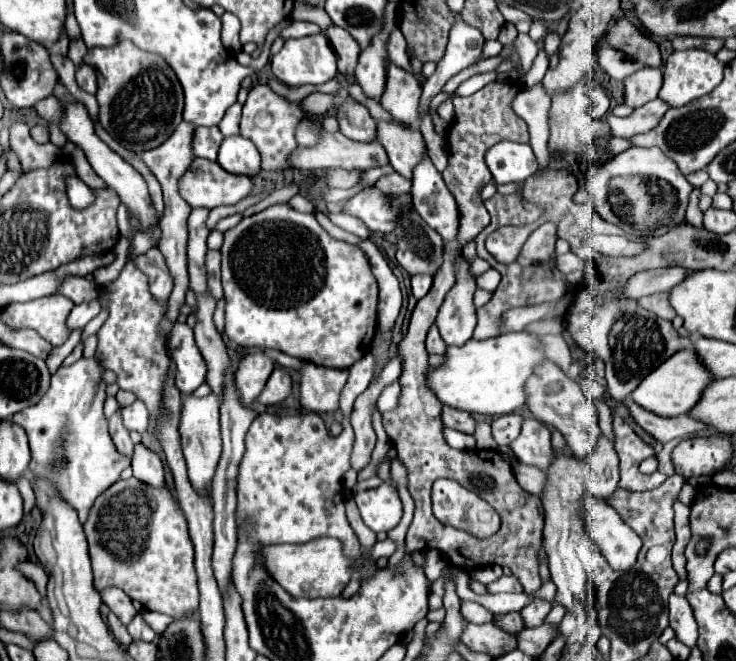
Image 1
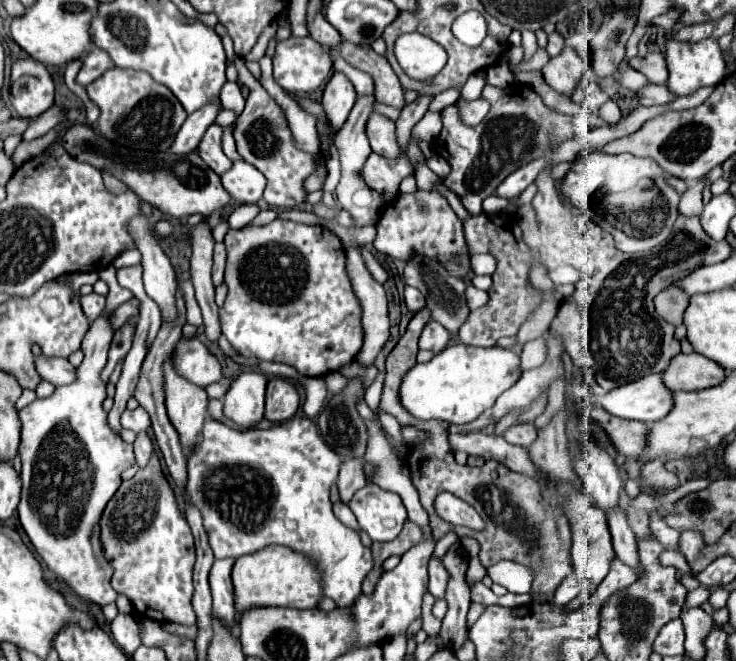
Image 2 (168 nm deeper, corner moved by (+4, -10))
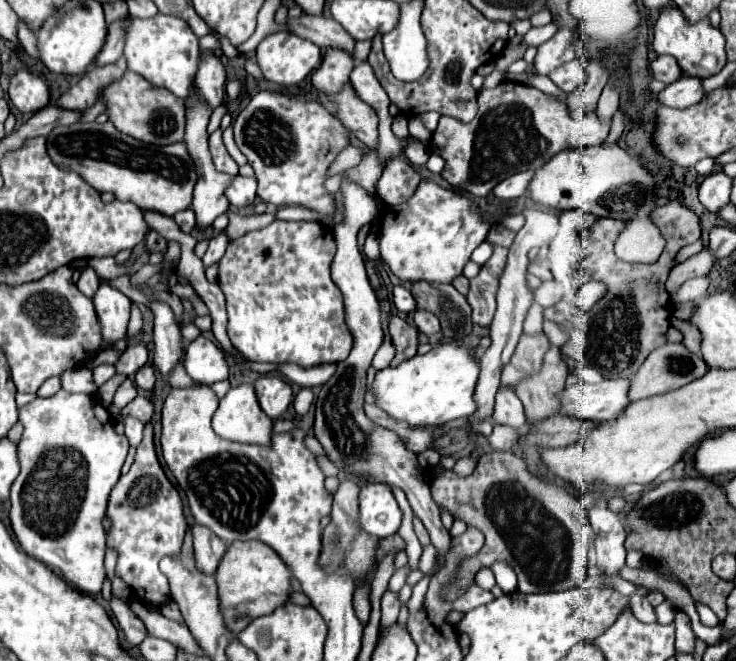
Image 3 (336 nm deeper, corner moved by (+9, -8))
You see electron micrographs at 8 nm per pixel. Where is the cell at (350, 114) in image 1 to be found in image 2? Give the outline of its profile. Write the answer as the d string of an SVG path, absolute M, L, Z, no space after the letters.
M333 72L331 80L323 90L323 100L321 100L333 130L339 130L345 124L355 100L357 100L357 94L351 80L343 72Z

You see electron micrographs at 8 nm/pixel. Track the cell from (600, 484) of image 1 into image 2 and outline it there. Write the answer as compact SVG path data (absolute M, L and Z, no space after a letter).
M619 510L619 514L607 516L607 518L609 518L609 530L611 530L611 536L613 536L613 546L615 546L617 558L619 558L623 564L635 568L637 576L641 576L643 570L641 570L641 564L639 564L637 542L635 542L635 536L633 536L631 528L627 526L625 510Z

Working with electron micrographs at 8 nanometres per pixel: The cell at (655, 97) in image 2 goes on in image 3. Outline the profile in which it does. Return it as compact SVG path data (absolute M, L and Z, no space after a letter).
M682 76L676 82L668 84L656 98L660 104L670 108L688 108L700 102L702 96L704 96L704 90L700 86L700 80L692 76Z

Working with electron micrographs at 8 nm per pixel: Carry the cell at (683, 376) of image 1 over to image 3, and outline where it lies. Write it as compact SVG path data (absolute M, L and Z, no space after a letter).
M578 380L574 386L564 388L560 394L560 412L580 420L610 422L624 410L624 406L632 402L628 398L628 390L630 380L602 380L598 384Z

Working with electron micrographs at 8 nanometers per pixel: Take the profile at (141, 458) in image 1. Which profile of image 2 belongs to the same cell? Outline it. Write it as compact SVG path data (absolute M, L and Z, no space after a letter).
M139 432L137 438L135 438L135 442L133 442L133 446L135 446L137 464L139 464L139 466L145 466L147 460L151 458L151 452L153 452L153 444L151 444L149 434L147 434L147 432Z

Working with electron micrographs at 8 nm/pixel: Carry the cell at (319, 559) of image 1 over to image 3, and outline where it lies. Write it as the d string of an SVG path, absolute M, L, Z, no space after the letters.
M260 540L234 542L232 546L228 546L222 564L218 566L216 584L218 584L218 596L226 628L232 634L238 634L254 618L272 614L276 608L290 602L292 572L282 562L282 558L264 542Z

